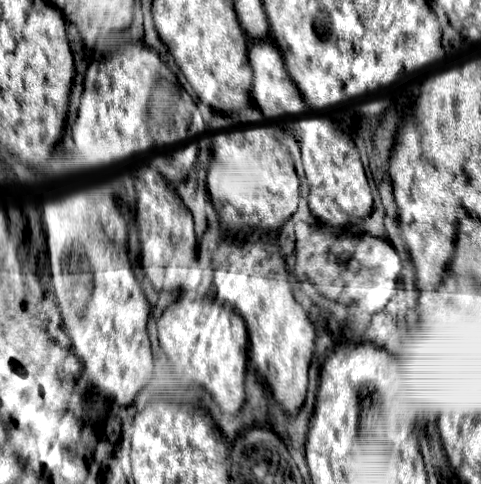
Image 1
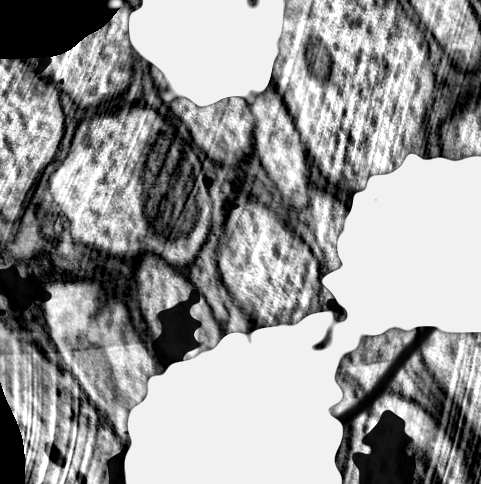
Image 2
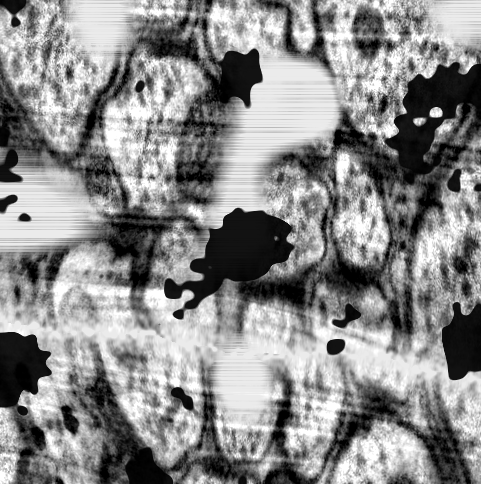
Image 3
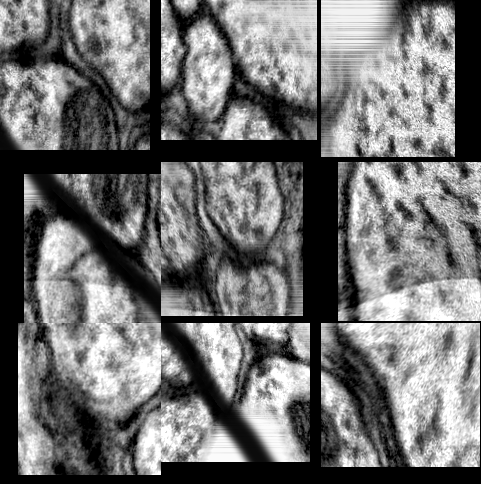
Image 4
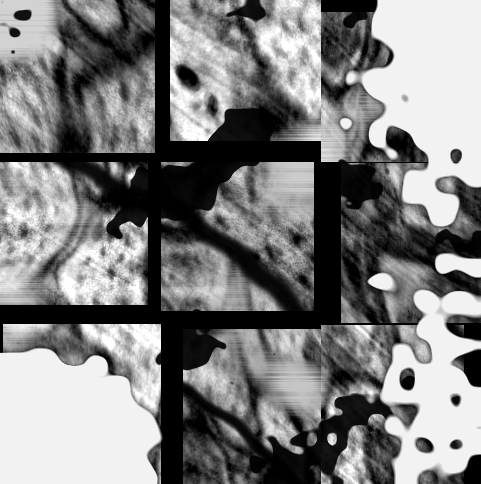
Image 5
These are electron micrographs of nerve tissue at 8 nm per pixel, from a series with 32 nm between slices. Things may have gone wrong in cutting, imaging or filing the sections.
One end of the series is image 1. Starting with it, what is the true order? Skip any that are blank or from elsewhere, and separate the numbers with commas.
1, 5, 2, 4, 3

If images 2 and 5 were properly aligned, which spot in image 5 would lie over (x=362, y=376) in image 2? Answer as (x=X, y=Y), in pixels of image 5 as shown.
(x=170, y=294)

